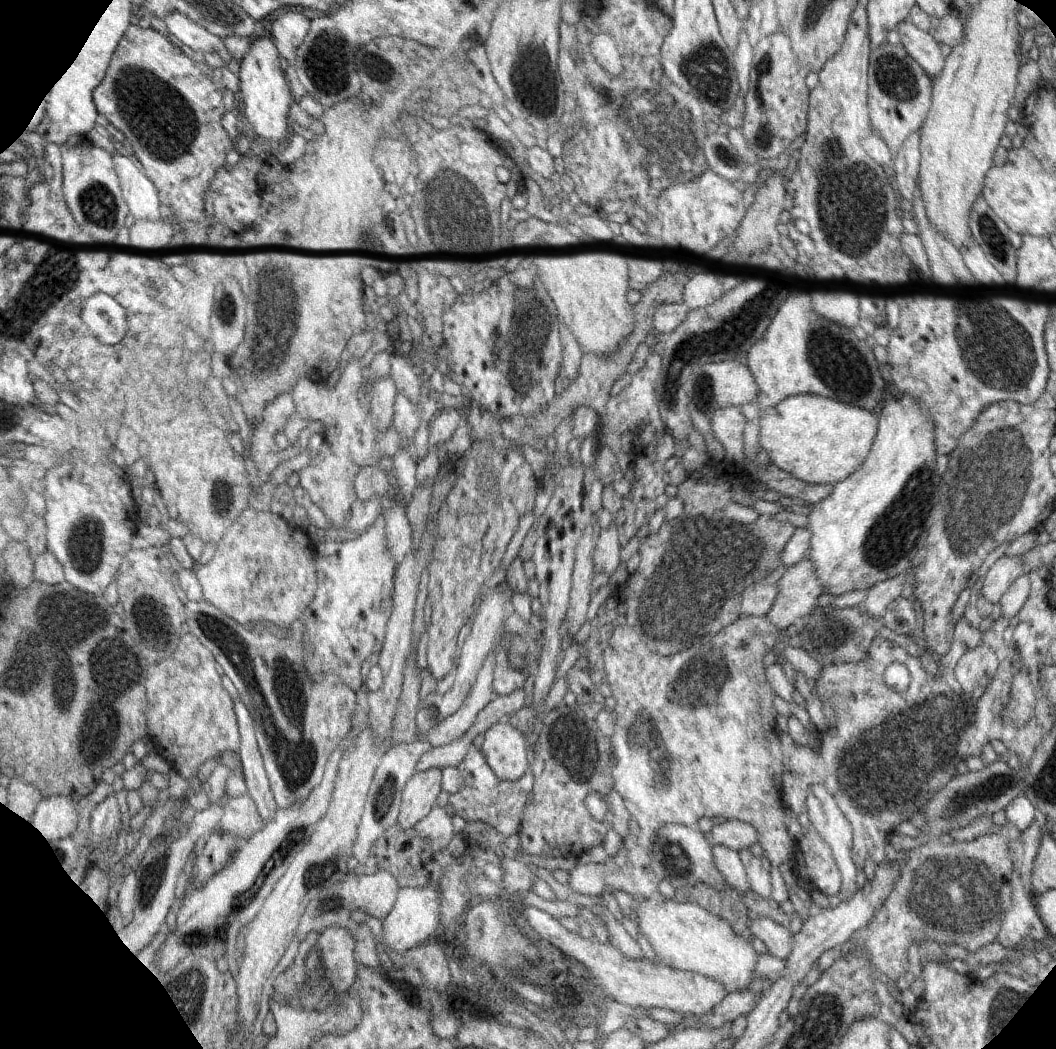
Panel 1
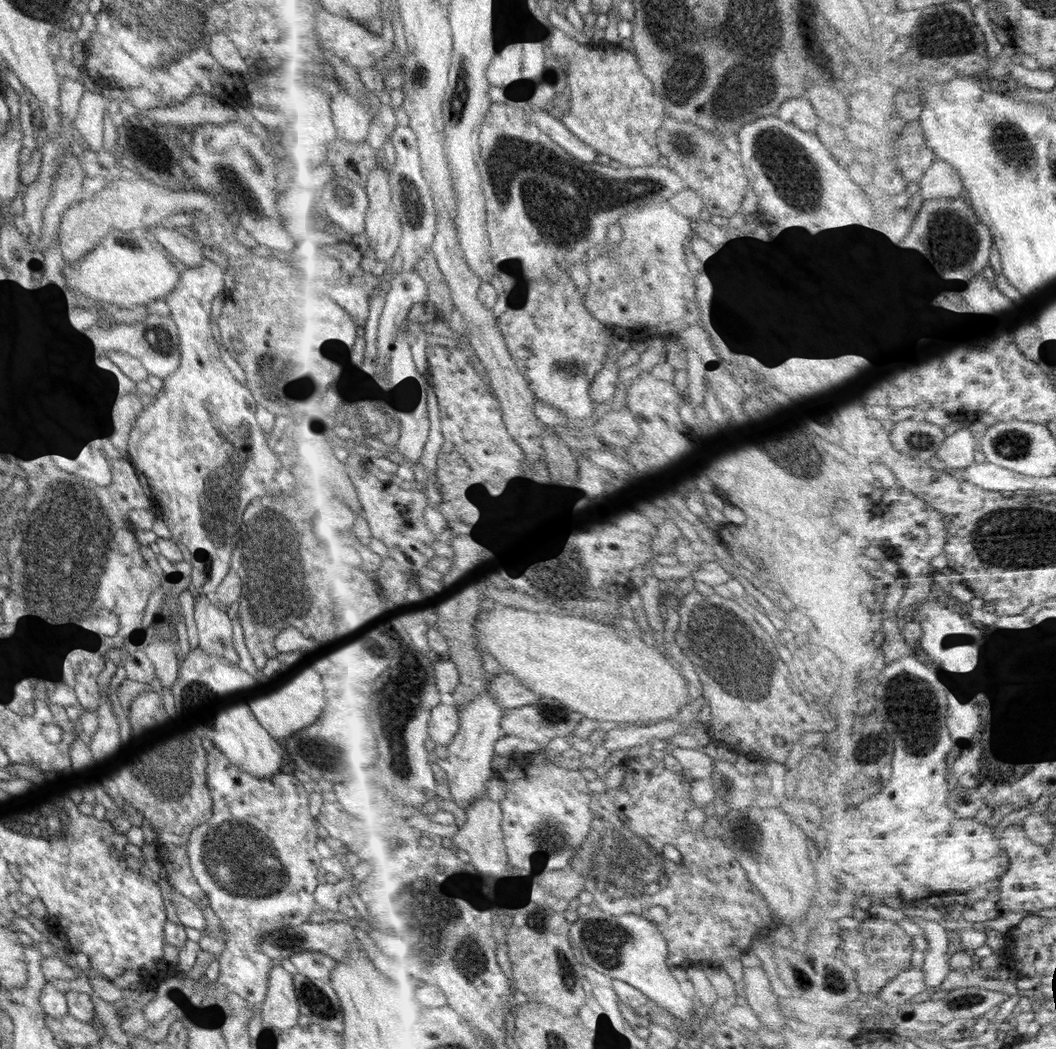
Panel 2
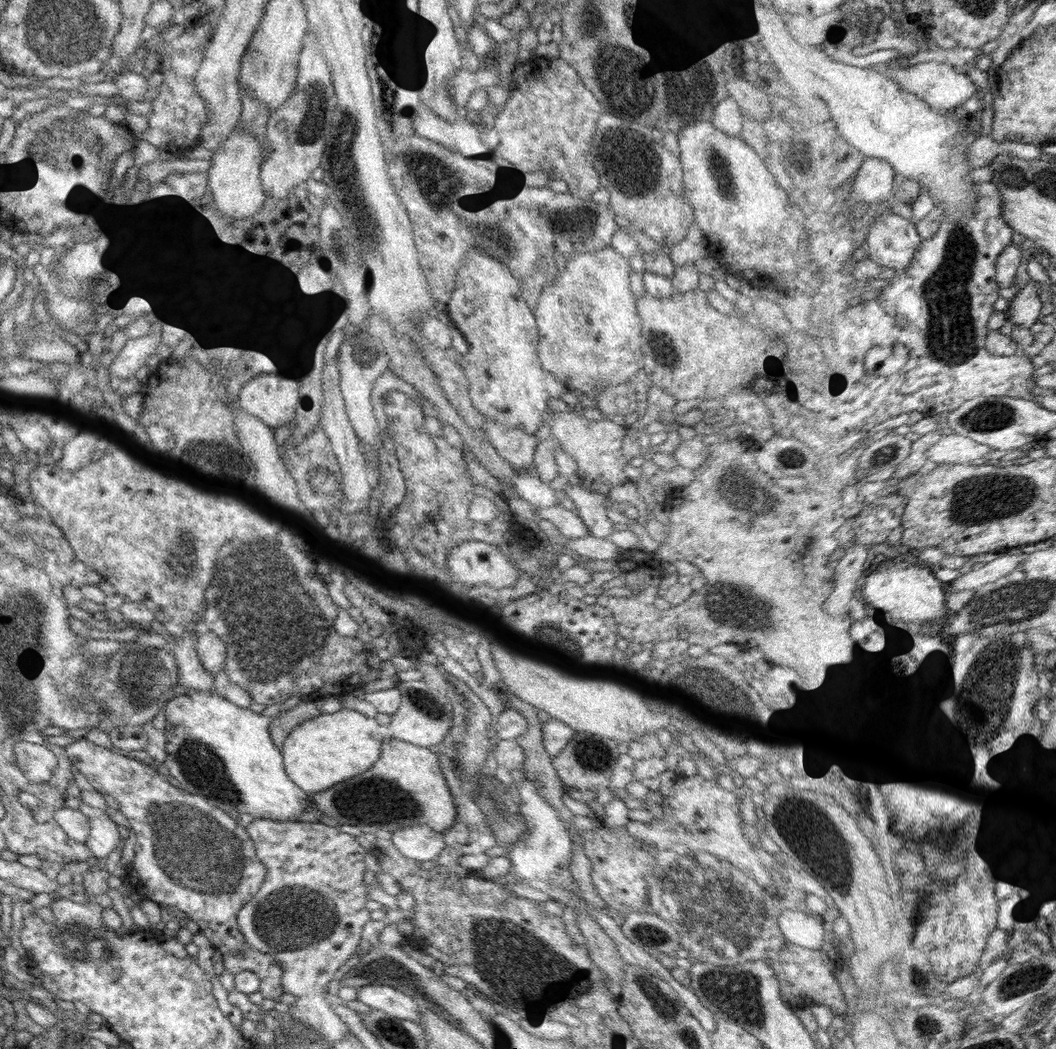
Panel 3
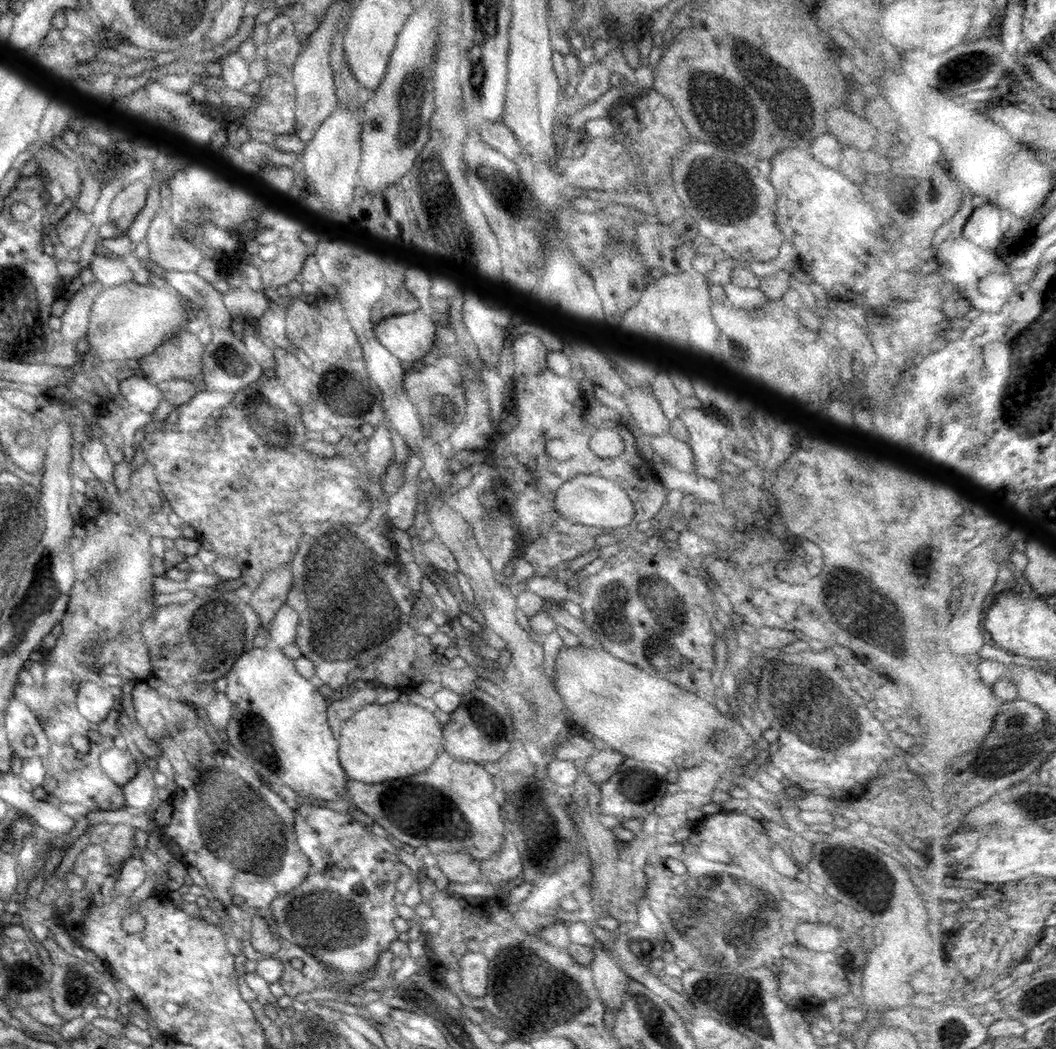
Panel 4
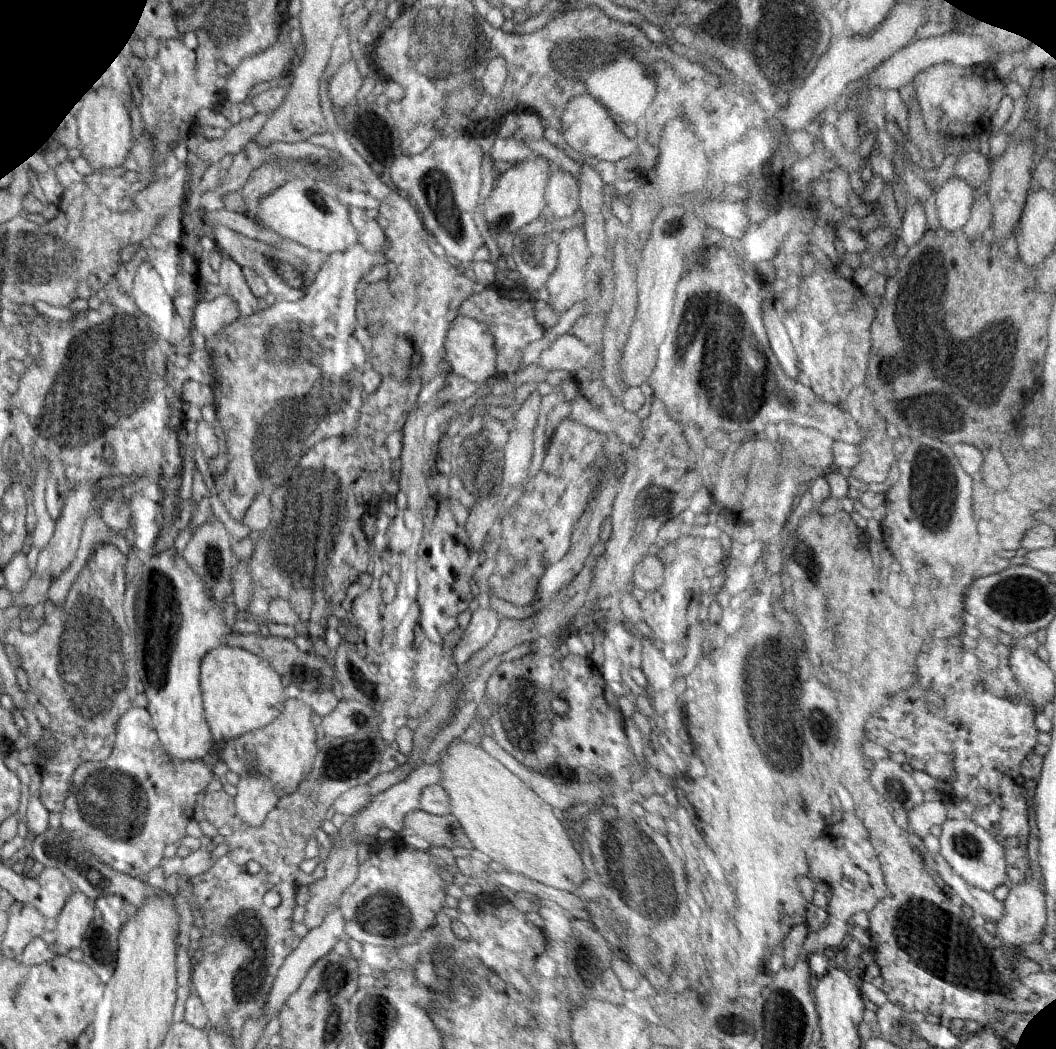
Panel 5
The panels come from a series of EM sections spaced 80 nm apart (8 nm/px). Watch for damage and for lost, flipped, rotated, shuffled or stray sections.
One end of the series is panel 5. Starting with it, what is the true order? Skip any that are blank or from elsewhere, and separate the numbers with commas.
5, 2, 1, 3, 4

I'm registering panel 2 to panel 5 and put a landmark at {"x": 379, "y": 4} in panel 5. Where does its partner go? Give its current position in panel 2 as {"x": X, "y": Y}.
{"x": 76, "y": 21}

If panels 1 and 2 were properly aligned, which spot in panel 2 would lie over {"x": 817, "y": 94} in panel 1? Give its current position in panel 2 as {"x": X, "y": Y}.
{"x": 511, "y": 997}

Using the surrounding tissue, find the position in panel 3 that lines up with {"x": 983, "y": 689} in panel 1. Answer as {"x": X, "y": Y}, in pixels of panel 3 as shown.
{"x": 21, "y": 756}

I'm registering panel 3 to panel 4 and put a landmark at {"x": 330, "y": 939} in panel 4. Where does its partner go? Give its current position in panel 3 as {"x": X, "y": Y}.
{"x": 299, "y": 935}

